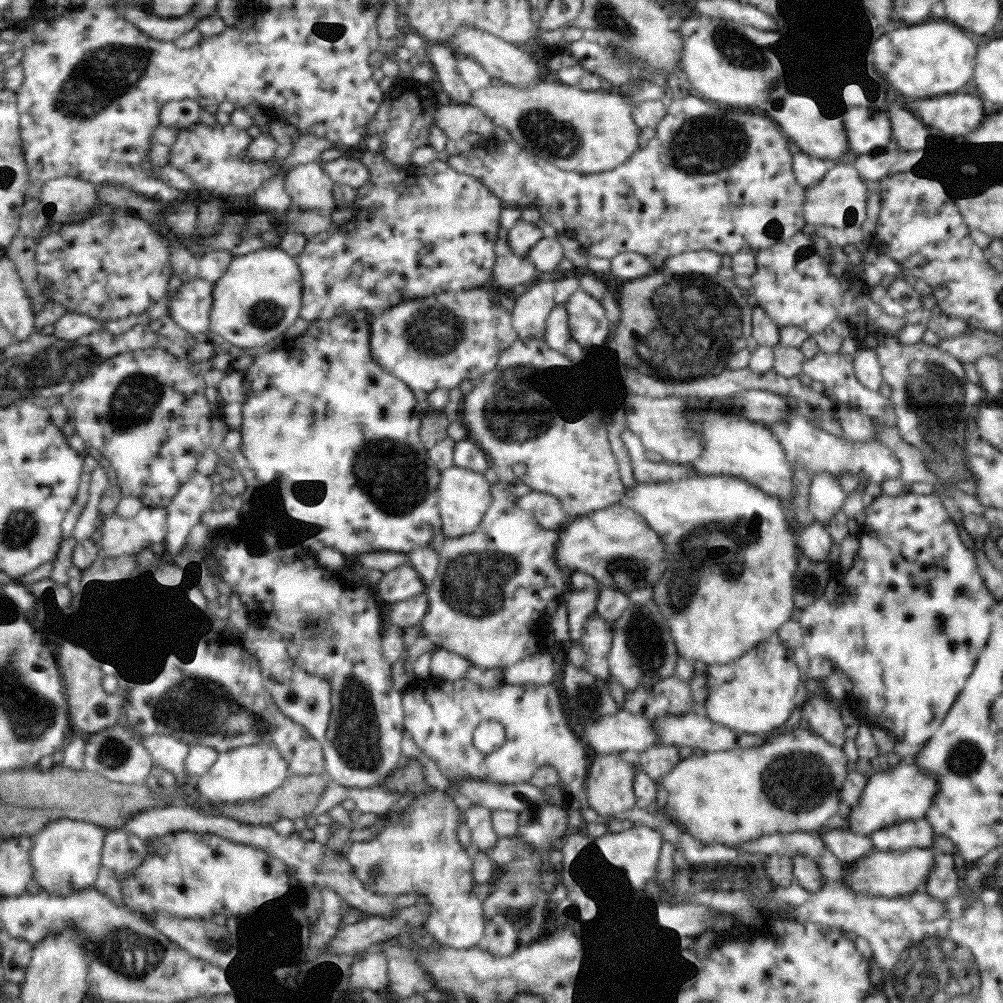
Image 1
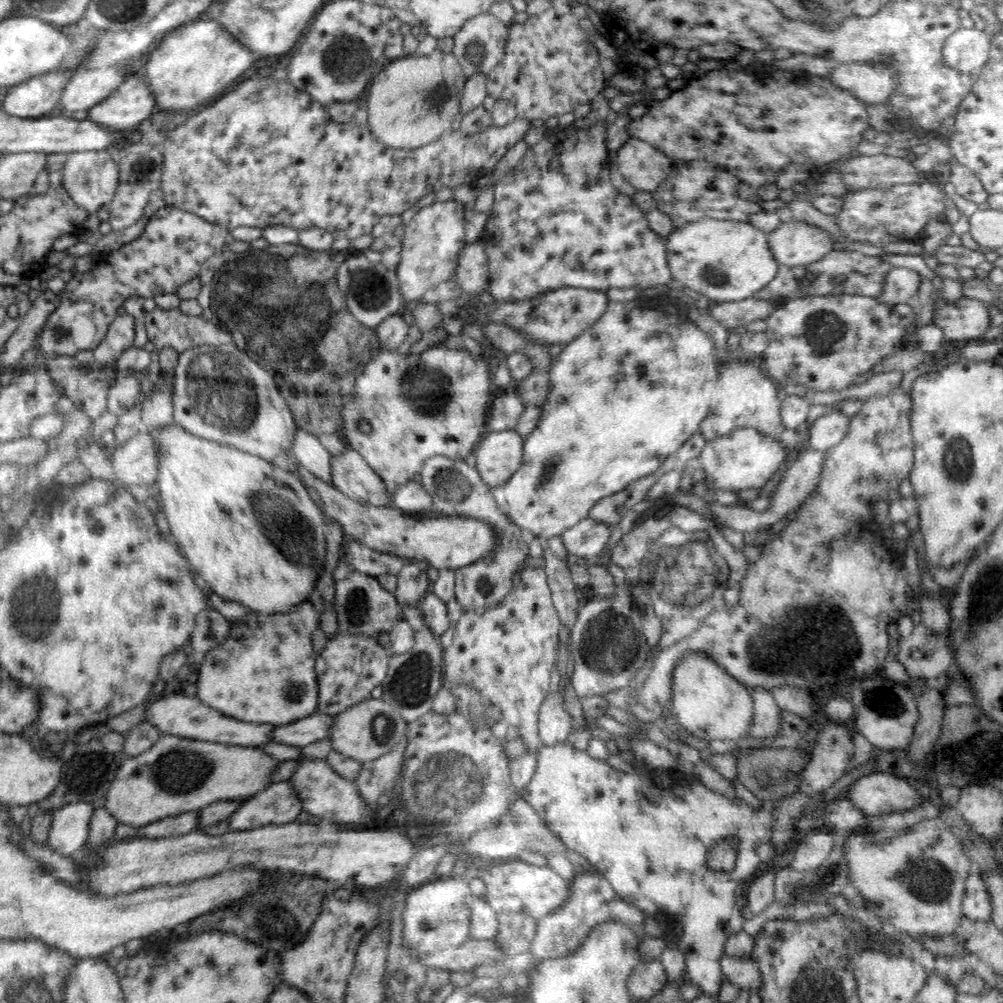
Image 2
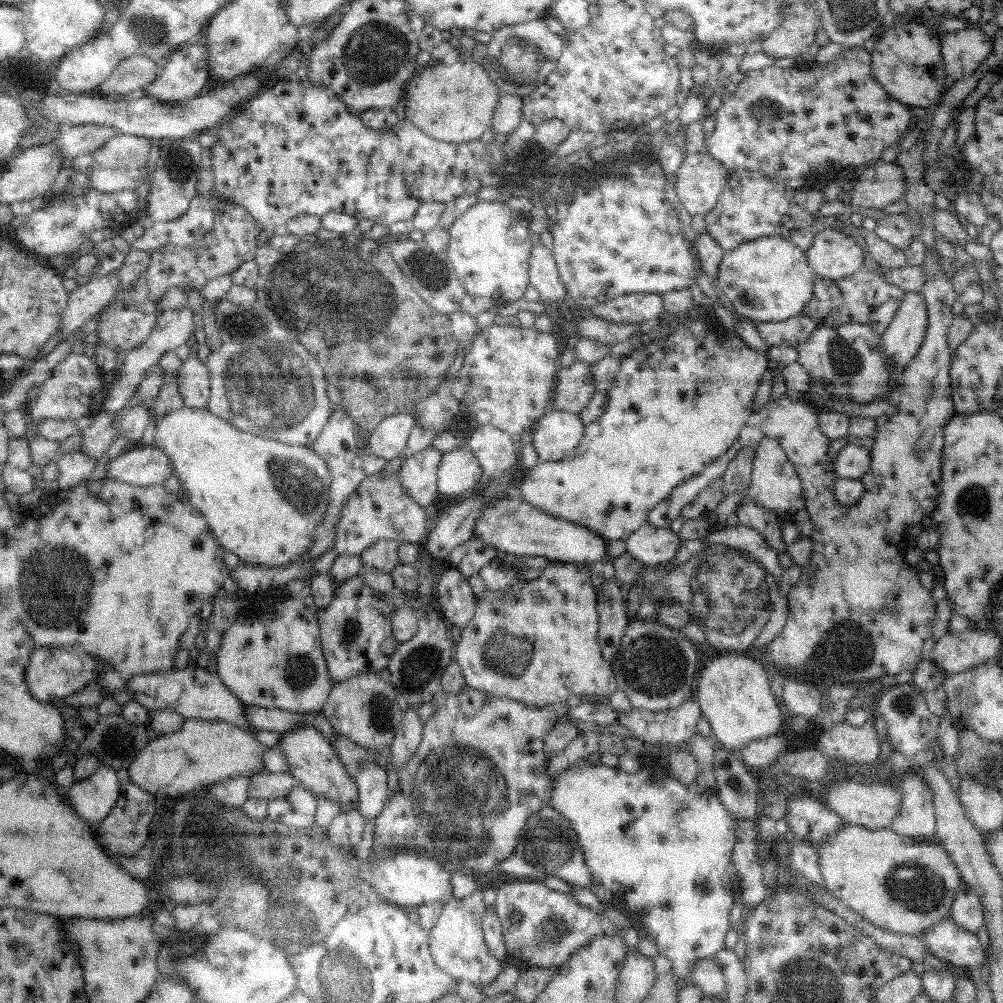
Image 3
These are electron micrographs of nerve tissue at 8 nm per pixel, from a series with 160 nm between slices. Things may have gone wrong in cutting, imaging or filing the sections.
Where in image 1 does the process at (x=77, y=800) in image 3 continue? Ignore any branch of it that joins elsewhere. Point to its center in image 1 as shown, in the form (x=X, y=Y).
(x=918, y=835)

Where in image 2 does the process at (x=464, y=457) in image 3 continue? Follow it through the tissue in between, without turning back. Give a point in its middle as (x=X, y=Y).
(x=415, y=500)

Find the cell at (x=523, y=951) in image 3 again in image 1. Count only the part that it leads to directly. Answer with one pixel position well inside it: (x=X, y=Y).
(x=424, y=856)

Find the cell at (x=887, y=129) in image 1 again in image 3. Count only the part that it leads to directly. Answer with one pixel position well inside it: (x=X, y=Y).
(x=185, y=74)

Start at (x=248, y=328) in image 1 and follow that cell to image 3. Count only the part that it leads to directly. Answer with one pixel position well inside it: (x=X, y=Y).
(x=767, y=280)

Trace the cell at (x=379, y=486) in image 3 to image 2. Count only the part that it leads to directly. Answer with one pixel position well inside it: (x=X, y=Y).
(x=362, y=560)

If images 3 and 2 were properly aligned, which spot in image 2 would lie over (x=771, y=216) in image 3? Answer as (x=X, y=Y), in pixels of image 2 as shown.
(x=730, y=194)

